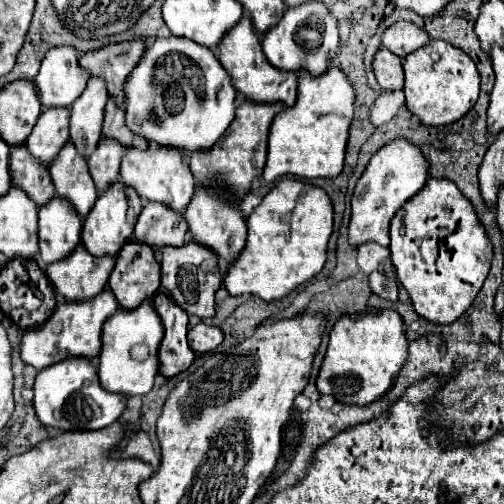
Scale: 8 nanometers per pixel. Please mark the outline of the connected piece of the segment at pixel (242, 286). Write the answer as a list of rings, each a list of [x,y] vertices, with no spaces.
[[[295,178],[281,180],[273,190],[269,190],[263,202],[247,218],[247,246],[237,258],[237,264],[229,266],[229,272],[225,278],[227,292],[231,296],[251,294],[267,302],[287,296],[299,284],[309,282],[315,274],[321,272],[325,264],[325,252],[327,252],[327,242],[331,232],[333,232],[333,206],[327,192],[323,188],[317,188],[313,184],[307,184]]]

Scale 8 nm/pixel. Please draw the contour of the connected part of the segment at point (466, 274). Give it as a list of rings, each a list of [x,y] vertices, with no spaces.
[[[429,178],[395,214],[389,248],[397,280],[411,296],[415,312],[433,324],[451,324],[471,306],[493,260],[493,244],[473,204],[445,178]]]

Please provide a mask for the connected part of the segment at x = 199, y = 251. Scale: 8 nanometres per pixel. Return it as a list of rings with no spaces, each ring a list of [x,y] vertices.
[[[193,242],[183,244],[181,248],[163,248],[163,252],[161,252],[161,288],[187,314],[193,314],[201,320],[213,318],[215,316],[215,292],[219,290],[219,286],[221,286],[221,274],[219,274],[219,266],[217,266],[217,256],[213,256],[213,252],[209,252],[209,248],[201,248],[199,244],[193,244]]]

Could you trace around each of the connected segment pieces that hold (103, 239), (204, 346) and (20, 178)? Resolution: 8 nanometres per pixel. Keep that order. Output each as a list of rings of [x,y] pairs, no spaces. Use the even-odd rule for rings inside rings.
[[[121,182],[113,184],[109,192],[99,194],[93,210],[83,222],[83,232],[81,232],[83,246],[93,256],[117,256],[119,250],[131,240],[139,214],[141,214],[141,198],[133,194],[131,188],[123,188]]]
[[[199,322],[193,328],[189,328],[189,346],[197,354],[207,354],[207,352],[215,350],[221,342],[223,342],[223,332],[217,326]]]
[[[27,146],[11,148],[11,162],[9,162],[11,182],[19,186],[37,206],[45,206],[53,196],[55,188],[47,168],[41,168],[33,156],[29,156]]]

